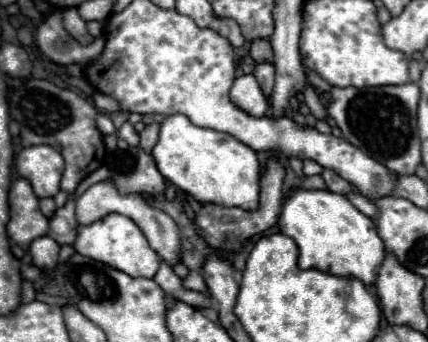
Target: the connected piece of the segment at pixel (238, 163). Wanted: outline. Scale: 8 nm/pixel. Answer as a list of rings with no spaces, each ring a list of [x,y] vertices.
[[[169,115],[161,125],[159,141],[151,149],[151,155],[161,175],[199,203],[257,207],[257,179],[261,177],[259,159],[251,147],[229,134],[197,127],[185,115]]]

